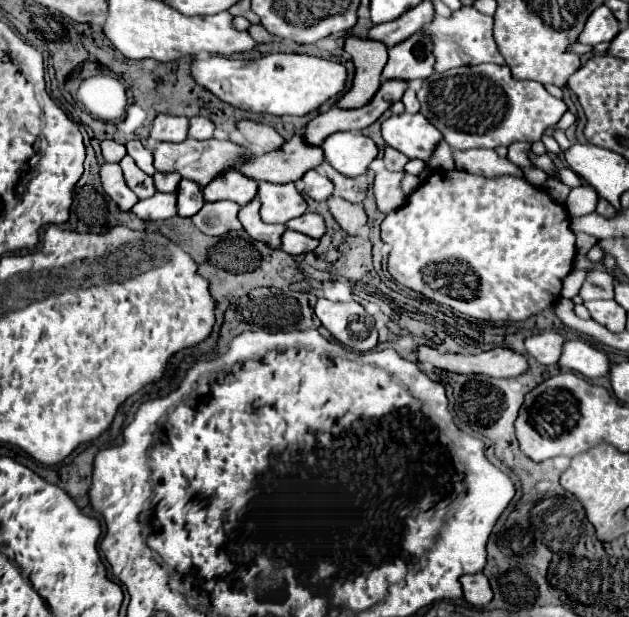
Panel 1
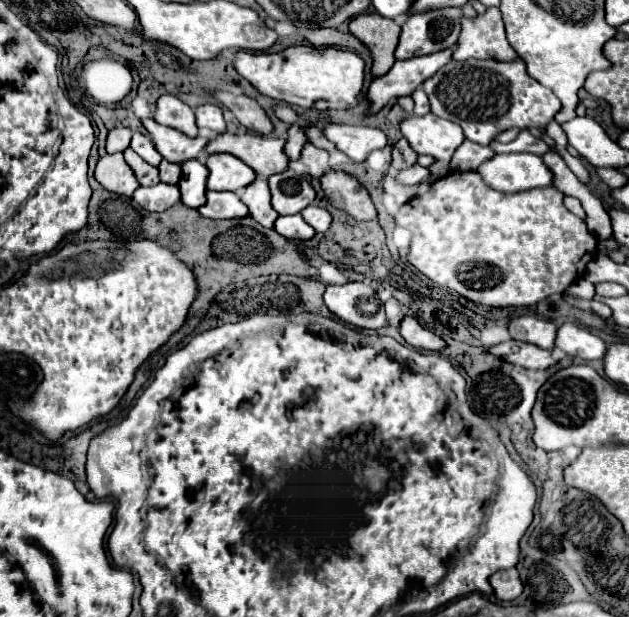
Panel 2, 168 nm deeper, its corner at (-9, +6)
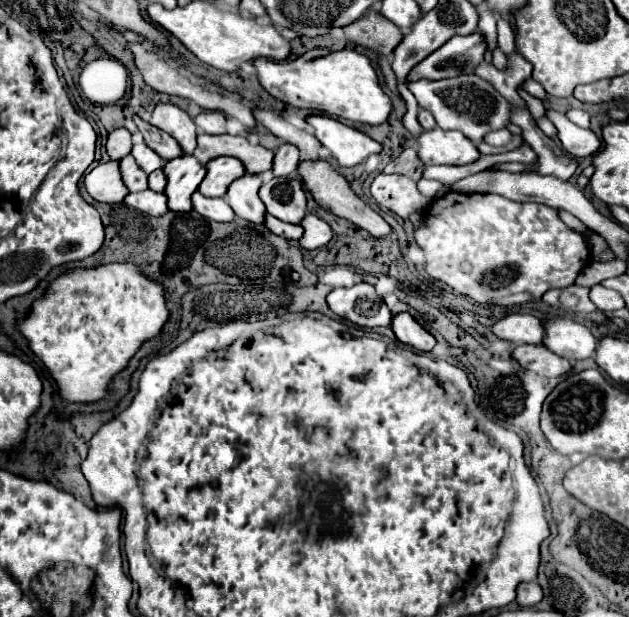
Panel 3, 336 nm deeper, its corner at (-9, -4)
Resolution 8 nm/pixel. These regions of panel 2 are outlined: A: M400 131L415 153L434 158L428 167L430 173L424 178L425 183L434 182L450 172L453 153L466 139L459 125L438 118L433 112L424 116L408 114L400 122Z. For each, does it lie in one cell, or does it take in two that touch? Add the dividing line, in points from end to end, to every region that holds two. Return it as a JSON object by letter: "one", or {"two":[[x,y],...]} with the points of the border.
{"A":"one"}

